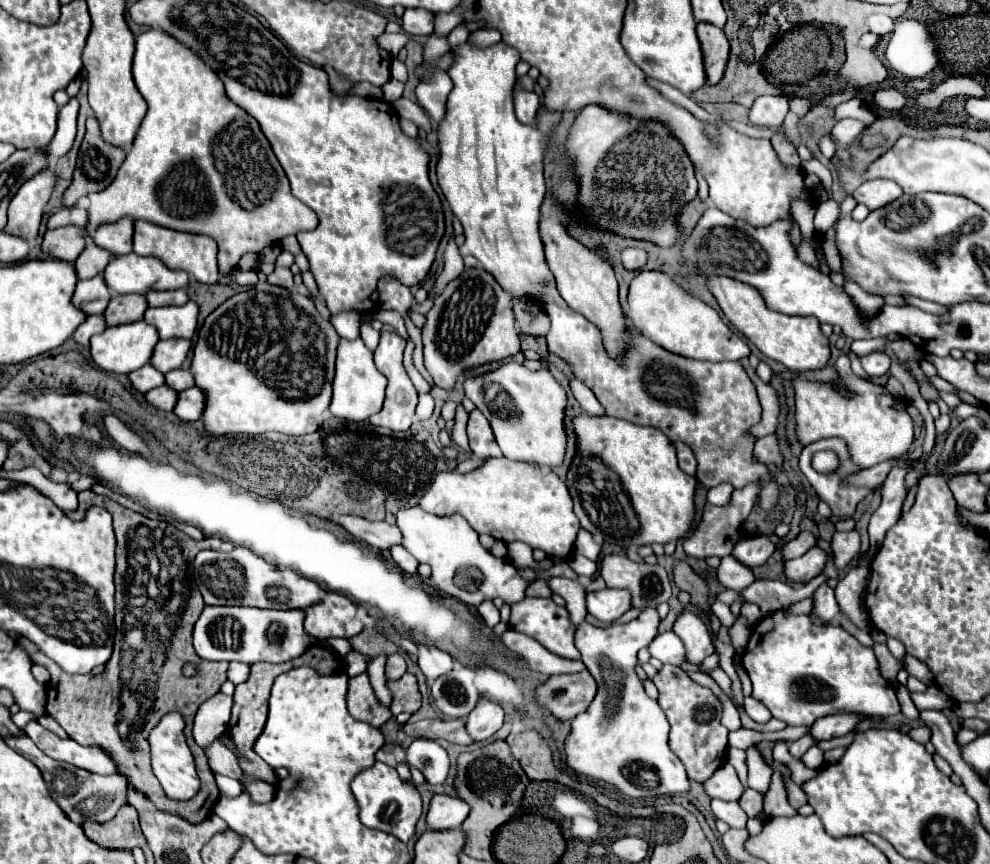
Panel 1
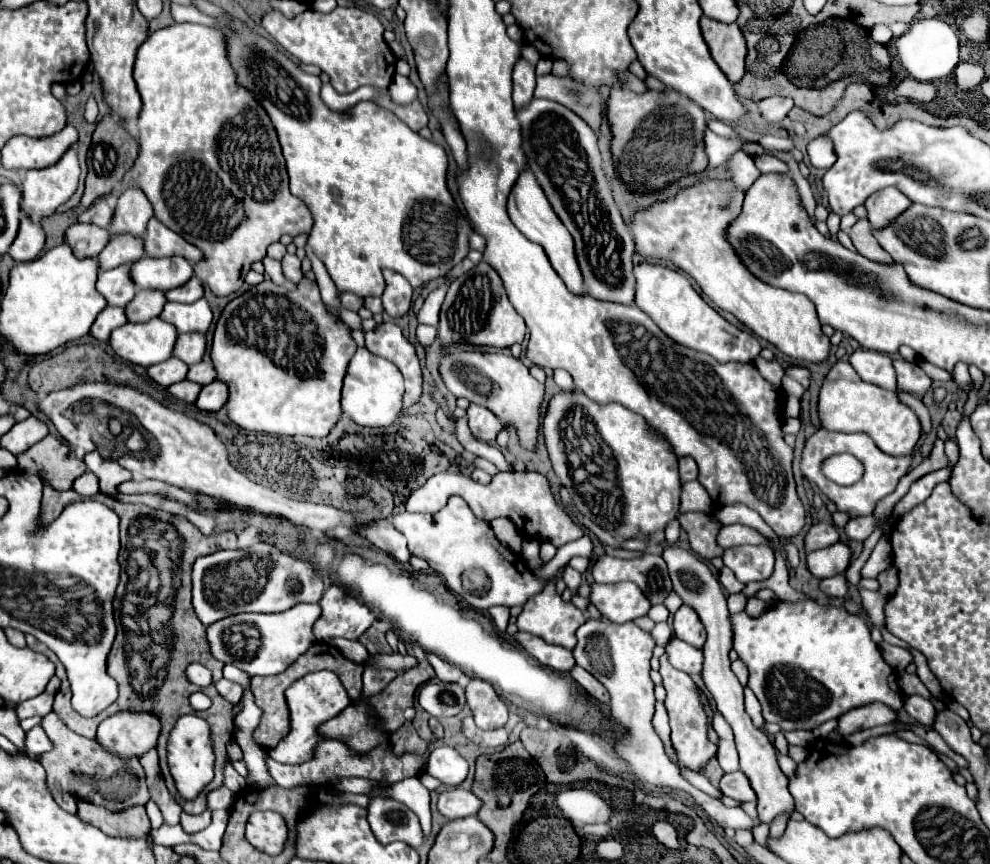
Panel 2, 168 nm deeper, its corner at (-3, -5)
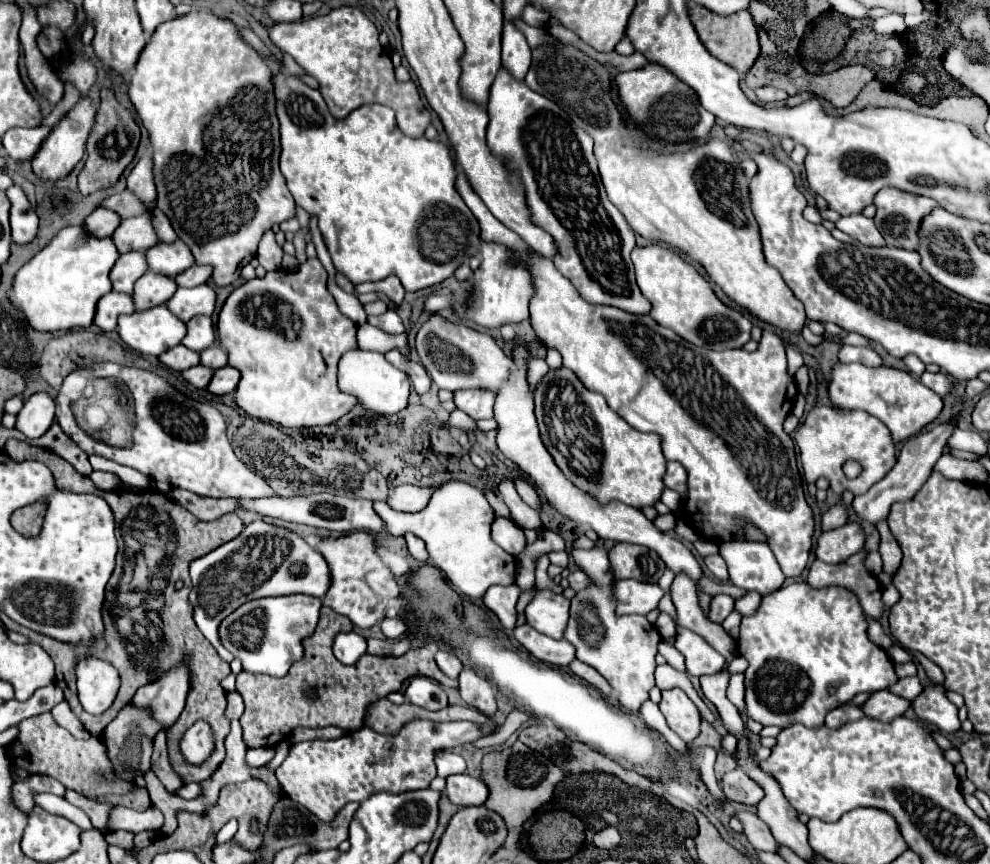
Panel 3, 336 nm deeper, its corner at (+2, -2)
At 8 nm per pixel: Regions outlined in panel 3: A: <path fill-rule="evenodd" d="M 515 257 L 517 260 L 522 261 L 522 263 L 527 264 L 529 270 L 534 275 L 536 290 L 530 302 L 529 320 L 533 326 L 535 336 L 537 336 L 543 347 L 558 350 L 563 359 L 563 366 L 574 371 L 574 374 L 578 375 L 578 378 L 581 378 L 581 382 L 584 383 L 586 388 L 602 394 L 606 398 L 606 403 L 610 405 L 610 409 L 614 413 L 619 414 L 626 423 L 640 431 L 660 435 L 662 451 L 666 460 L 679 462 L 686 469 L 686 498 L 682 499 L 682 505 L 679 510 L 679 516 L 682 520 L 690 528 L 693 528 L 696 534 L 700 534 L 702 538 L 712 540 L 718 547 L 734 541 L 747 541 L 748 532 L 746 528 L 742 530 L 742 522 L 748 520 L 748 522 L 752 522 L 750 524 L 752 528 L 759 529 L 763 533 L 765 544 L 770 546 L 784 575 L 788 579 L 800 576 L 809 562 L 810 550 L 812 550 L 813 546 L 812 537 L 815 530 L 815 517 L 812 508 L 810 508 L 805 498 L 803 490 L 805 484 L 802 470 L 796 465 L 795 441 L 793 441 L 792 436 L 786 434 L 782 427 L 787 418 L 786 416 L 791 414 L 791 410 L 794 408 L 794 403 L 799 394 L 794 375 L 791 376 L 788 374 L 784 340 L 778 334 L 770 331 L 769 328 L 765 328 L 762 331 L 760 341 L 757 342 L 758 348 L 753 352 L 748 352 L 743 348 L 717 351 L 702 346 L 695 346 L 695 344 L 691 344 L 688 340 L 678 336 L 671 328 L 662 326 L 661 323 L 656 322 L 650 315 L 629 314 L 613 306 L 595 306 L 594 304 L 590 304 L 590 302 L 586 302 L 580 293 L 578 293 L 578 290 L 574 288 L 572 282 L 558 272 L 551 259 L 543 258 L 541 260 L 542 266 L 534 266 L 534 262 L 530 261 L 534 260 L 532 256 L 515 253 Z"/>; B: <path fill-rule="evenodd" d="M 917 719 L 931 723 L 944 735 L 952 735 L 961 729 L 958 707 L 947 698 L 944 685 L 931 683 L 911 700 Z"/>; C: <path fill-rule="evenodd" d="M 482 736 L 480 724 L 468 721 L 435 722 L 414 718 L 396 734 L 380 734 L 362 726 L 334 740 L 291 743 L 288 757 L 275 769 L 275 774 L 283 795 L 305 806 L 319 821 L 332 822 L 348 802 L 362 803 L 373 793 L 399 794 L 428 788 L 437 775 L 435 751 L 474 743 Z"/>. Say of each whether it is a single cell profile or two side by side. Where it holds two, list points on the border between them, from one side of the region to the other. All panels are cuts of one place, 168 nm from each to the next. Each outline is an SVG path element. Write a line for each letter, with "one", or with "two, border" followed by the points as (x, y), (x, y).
A: one
B: one
C: one

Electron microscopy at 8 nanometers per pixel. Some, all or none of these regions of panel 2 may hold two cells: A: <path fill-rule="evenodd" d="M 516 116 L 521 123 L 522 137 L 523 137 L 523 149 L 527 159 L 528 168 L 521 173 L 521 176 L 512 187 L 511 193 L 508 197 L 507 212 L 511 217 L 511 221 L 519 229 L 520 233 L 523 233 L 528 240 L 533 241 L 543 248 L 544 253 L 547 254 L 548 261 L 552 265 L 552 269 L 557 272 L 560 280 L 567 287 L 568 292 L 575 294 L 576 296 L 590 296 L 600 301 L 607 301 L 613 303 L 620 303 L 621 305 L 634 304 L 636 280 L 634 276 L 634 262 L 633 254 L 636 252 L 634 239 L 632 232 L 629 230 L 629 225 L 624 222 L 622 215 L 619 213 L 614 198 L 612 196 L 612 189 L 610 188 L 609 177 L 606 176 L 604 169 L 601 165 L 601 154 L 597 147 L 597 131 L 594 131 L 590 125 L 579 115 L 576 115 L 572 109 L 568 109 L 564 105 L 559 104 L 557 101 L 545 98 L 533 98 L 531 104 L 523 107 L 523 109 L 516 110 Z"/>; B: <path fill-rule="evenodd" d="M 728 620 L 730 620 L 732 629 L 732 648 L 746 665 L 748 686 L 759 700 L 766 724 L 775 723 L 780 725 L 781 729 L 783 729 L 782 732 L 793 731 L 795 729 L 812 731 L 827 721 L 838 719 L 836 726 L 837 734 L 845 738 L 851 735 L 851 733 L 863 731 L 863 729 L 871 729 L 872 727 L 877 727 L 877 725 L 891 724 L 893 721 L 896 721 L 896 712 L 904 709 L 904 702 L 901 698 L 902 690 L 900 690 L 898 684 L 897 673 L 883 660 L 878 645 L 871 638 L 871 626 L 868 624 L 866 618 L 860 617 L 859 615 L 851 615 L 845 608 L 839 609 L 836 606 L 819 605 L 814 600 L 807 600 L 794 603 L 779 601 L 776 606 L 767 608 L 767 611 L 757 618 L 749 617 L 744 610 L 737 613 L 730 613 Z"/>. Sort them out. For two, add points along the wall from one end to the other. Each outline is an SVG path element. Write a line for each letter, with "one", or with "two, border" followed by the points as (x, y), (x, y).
A: two, border (529, 168), (549, 200), (554, 212), (573, 239), (578, 266), (581, 270), (588, 295)
B: two, border (895, 712), (885, 704), (874, 702), (851, 708), (837, 718)

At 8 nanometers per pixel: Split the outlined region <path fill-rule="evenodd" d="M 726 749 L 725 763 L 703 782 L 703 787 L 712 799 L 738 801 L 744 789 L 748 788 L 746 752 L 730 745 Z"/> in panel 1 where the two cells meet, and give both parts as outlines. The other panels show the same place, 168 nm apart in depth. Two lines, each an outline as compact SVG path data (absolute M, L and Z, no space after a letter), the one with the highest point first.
M728 745L725 751L725 761L731 764L733 766L738 774L738 777L740 778L740 782L742 782L742 786L744 788L747 787L747 780L748 780L748 774L747 774L747 768L746 766L746 752L745 750L741 750L741 748L735 748L733 746Z
M726 761L703 784L705 792L712 799L727 801L738 801L745 789L735 768Z

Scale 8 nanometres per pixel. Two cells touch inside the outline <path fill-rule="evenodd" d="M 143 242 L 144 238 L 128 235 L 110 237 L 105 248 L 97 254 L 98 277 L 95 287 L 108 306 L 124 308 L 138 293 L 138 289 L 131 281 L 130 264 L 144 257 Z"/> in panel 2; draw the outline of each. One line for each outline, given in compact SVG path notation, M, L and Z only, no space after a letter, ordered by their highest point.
M128 235L110 237L105 248L97 254L98 271L107 271L134 263L144 257L144 238Z
M130 264L98 271L95 287L110 307L126 307L138 293L138 289L131 281Z

